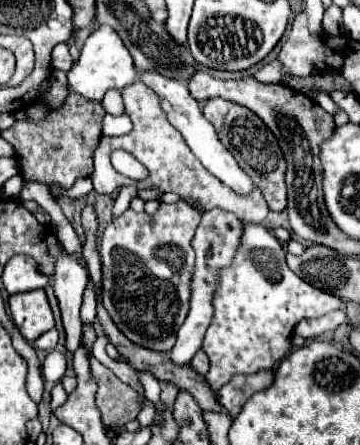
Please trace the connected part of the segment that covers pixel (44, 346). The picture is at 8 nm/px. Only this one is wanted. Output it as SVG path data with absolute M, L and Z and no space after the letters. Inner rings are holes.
M50 329L50 331L46 331L44 335L40 335L34 341L34 347L36 349L42 349L42 351L50 351L50 349L54 349L56 343L58 343L58 331L56 329Z

